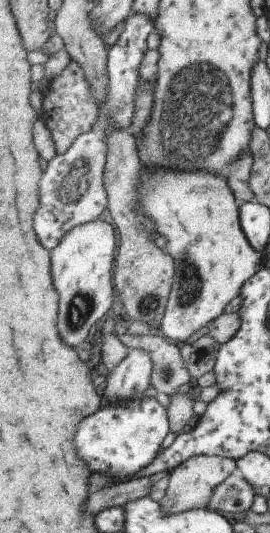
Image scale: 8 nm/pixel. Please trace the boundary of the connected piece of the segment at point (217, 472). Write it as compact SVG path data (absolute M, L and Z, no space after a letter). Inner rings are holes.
M195 456L175 468L169 475L167 495L160 501L169 514L180 514L189 510L209 508L214 493L224 481L240 472L240 462L233 458L219 456Z

